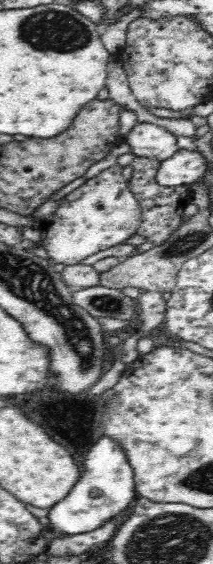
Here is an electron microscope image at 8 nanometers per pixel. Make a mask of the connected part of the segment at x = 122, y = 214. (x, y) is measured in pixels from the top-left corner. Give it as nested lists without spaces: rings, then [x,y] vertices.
[[[115,164],[104,169],[97,177],[85,180],[58,201],[54,213],[41,220],[35,219],[32,227],[39,229],[42,235],[38,245],[47,251],[53,263],[63,263],[66,266],[79,264],[81,259],[119,245],[136,233],[142,211],[129,189],[122,168]]]

